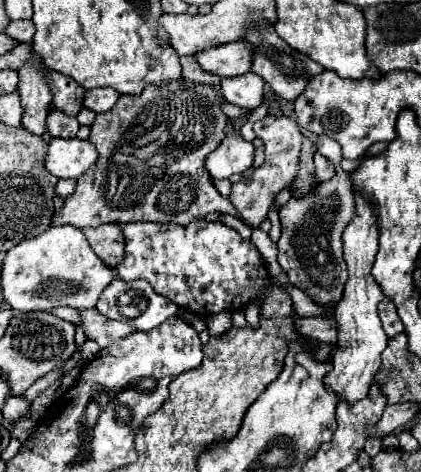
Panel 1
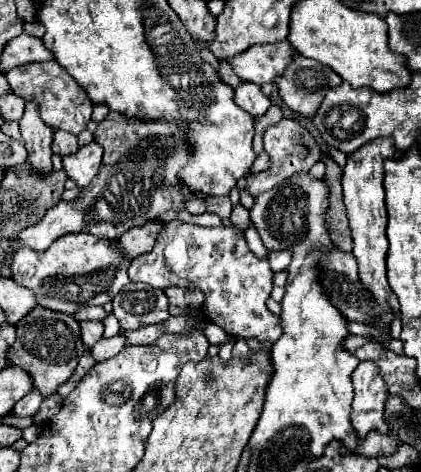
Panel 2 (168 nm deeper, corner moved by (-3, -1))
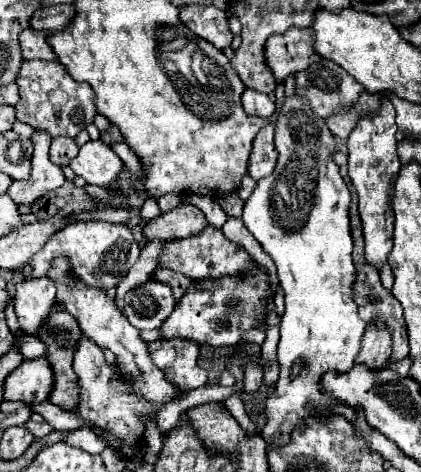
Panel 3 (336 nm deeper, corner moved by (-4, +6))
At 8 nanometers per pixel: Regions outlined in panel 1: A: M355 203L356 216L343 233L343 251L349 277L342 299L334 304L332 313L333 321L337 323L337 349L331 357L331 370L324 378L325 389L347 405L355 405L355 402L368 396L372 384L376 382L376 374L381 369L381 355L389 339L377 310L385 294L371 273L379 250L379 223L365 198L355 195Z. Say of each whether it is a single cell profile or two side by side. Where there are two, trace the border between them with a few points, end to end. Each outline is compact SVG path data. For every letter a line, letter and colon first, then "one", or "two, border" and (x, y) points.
A: one

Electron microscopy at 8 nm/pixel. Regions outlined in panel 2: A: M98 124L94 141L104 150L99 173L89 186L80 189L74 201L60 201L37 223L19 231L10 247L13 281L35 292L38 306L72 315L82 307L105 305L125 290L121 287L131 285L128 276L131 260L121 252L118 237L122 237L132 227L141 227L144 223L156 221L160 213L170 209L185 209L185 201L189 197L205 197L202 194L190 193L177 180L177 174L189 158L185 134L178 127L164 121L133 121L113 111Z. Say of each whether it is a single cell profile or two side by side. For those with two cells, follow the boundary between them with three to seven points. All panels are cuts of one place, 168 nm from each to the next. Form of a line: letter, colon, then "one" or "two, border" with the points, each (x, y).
A: two, border (117, 239), (75, 232), (55, 239), (44, 250), (24, 247), (10, 255)

